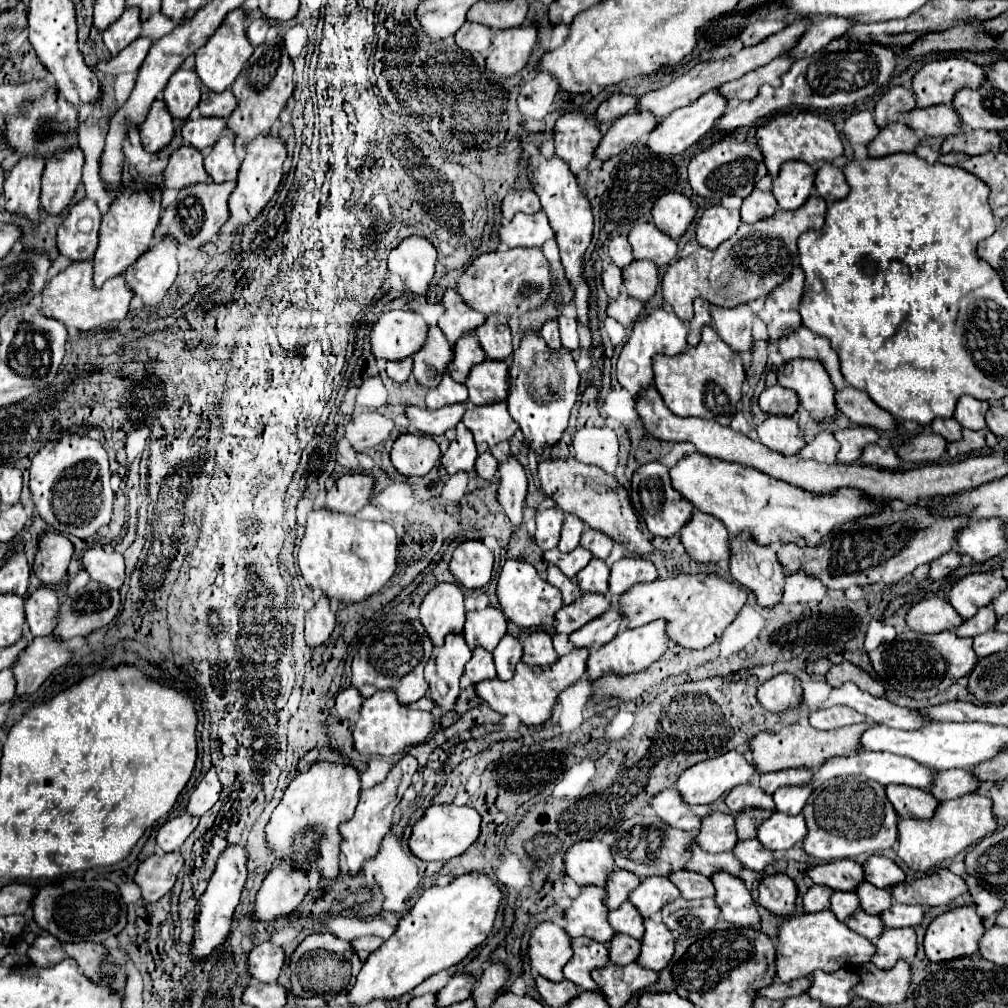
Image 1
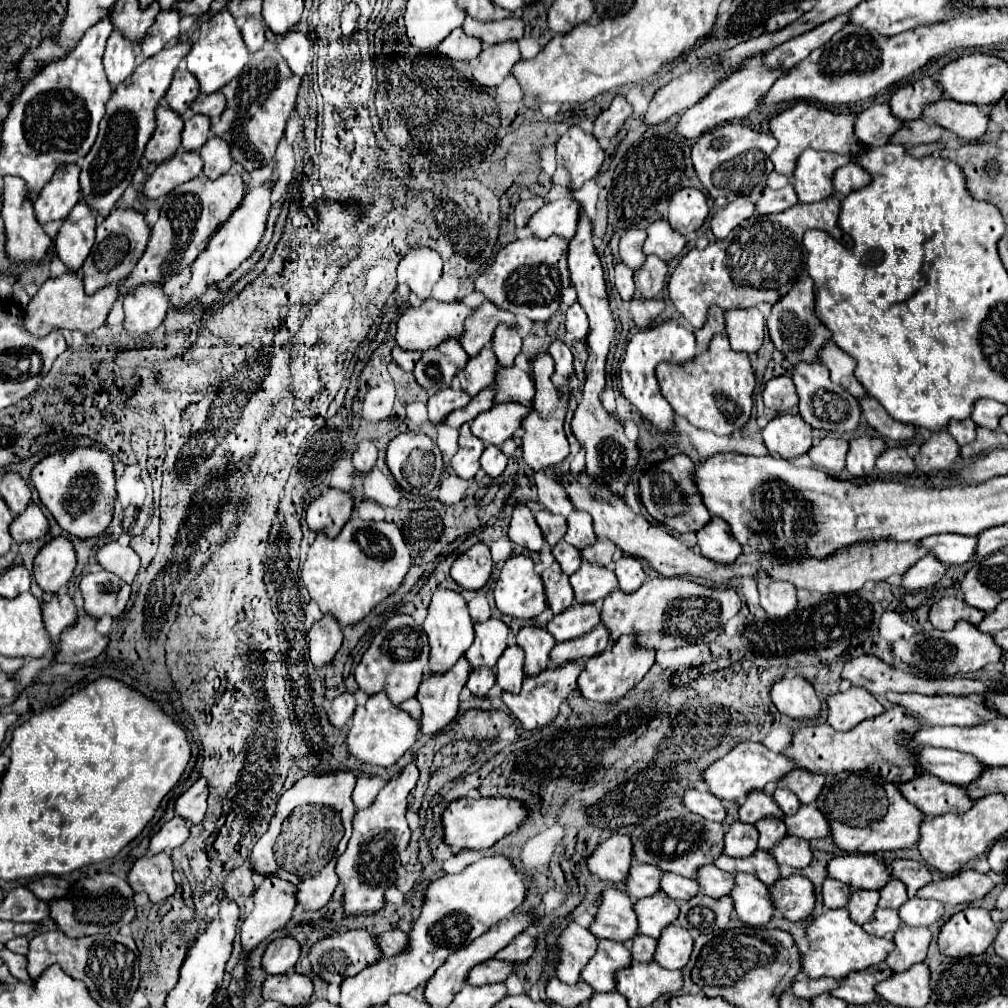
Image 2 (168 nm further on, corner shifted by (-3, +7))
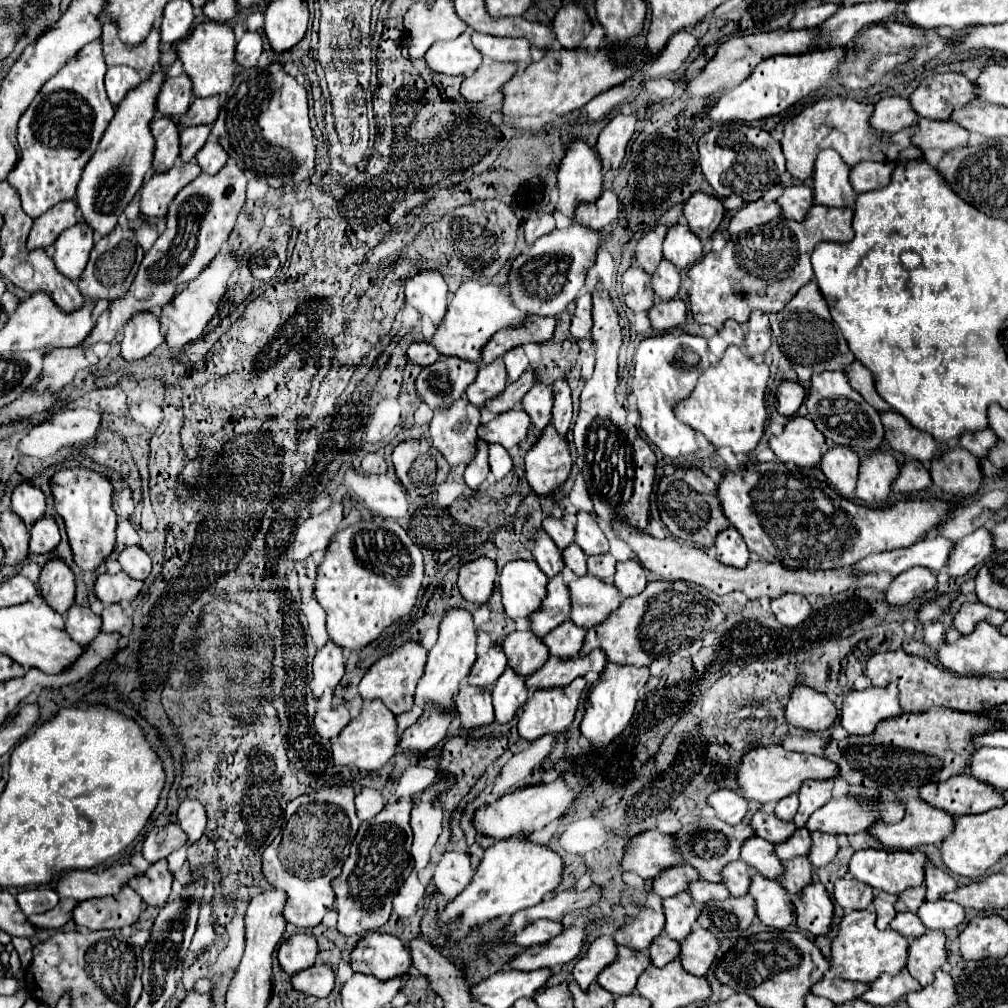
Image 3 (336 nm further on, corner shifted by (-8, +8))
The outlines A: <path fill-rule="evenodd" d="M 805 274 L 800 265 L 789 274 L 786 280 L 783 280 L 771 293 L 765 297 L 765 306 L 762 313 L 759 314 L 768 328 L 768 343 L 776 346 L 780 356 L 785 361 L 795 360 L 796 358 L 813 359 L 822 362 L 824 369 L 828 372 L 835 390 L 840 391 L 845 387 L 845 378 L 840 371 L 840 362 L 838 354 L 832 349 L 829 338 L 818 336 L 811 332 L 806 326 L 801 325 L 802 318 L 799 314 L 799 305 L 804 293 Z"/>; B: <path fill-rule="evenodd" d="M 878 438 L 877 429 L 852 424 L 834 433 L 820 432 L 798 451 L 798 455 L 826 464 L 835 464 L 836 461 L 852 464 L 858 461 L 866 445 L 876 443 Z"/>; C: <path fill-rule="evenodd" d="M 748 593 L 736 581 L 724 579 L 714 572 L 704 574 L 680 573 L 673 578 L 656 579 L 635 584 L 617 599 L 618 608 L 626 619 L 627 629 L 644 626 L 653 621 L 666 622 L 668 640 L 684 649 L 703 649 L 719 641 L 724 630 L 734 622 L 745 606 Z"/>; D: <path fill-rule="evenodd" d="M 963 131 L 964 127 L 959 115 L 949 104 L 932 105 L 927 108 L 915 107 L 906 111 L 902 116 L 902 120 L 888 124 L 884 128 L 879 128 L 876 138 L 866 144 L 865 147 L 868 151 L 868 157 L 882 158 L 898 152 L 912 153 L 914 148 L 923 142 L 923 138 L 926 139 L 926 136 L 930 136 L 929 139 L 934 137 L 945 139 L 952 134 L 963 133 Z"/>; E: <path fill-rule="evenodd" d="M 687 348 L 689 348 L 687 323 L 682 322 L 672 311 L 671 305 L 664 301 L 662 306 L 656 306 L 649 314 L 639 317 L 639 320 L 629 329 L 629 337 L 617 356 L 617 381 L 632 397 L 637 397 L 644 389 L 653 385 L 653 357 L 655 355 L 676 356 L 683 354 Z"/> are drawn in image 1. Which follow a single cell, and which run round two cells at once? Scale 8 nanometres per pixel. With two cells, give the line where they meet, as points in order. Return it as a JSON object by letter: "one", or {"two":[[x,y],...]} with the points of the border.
{"A":{"two":[[801,325],[780,337],[769,339]]},"B":{"two":[[833,433],[833,437],[840,445],[836,454],[837,460]]},"C":"one","D":{"two":[[901,120],[912,129],[922,138]]},"E":"one"}

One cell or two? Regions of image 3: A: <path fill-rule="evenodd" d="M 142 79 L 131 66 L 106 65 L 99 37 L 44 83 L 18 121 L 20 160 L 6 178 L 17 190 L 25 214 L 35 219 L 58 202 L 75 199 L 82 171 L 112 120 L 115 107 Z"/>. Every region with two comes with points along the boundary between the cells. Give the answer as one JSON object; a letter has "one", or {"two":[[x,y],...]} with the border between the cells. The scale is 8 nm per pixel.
{"A":{"two":[[107,65],[104,75],[104,89],[107,98],[115,106]]}}

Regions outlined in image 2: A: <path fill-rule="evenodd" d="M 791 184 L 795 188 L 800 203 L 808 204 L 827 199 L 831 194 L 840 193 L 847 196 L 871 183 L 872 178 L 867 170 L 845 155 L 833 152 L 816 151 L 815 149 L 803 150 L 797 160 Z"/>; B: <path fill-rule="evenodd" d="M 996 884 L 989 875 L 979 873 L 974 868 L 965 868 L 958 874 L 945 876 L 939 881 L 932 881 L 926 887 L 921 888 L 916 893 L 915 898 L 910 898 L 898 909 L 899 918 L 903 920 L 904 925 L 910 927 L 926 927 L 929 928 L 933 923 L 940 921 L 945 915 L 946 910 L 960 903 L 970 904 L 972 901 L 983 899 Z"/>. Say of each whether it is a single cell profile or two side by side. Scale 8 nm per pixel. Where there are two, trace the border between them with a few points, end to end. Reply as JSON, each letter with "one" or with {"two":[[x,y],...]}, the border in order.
{"A":{"two":[[851,160],[842,165],[833,174],[832,185],[835,192]]},"B":{"two":[[916,897],[938,900],[947,908]]}}

